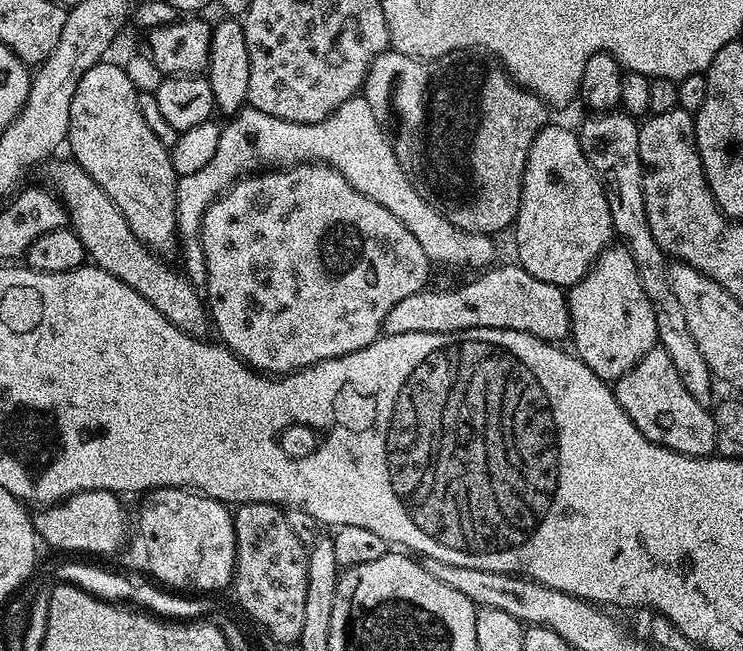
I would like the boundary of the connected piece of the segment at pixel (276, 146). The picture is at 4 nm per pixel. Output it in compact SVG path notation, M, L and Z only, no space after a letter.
M360 94L348 99L336 112L329 115L327 120L322 122L310 122L309 124L290 122L282 118L274 118L274 114L262 114L262 110L251 106L241 108L235 116L231 117L220 129L218 150L214 150L214 158L210 158L210 162L206 162L206 166L202 166L202 170L197 170L195 174L186 174L176 181L176 231L183 248L185 244L185 254L197 255L200 222L204 219L209 206L230 185L261 170L290 168L294 164L311 163L330 165L334 170L338 170L338 174L342 174L346 178L346 182L350 182L350 186L354 190L358 190L362 194L366 194L366 198L386 206L386 210L390 210L390 214L394 214L394 218L398 218L398 222L402 222L402 226L406 226L406 230L410 230L410 234L414 234L414 238L418 238L422 250L426 250L429 261L436 263L437 260L440 264L473 264L476 270L487 269L495 261L492 260L496 256L496 248L492 245L494 242L492 236L477 236L475 232L464 232L460 228L455 228L441 212L434 210L434 206L430 206L422 199L419 190L402 170L384 126L374 117L370 104Z

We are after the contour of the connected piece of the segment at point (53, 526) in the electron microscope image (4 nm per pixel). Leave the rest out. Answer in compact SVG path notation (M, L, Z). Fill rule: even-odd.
M98 490L97 492L79 492L68 497L67 500L44 506L35 513L34 523L36 535L41 541L44 540L52 548L61 548L64 552L116 552L124 544L128 536L128 516L124 513L124 504L115 492Z

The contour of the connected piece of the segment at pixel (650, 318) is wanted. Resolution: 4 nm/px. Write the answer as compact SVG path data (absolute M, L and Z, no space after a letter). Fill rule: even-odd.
M609 246L592 263L592 268L577 284L567 289L570 310L570 344L574 355L598 378L609 382L621 380L640 359L657 347L654 306L638 282L638 270L627 248Z

